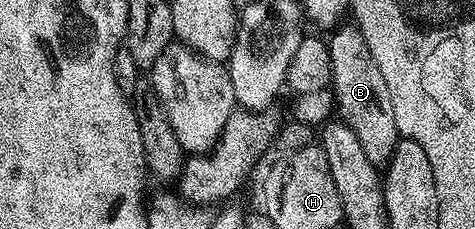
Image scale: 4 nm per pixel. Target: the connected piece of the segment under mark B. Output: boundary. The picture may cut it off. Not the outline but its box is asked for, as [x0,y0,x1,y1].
[327,25,400,165]

